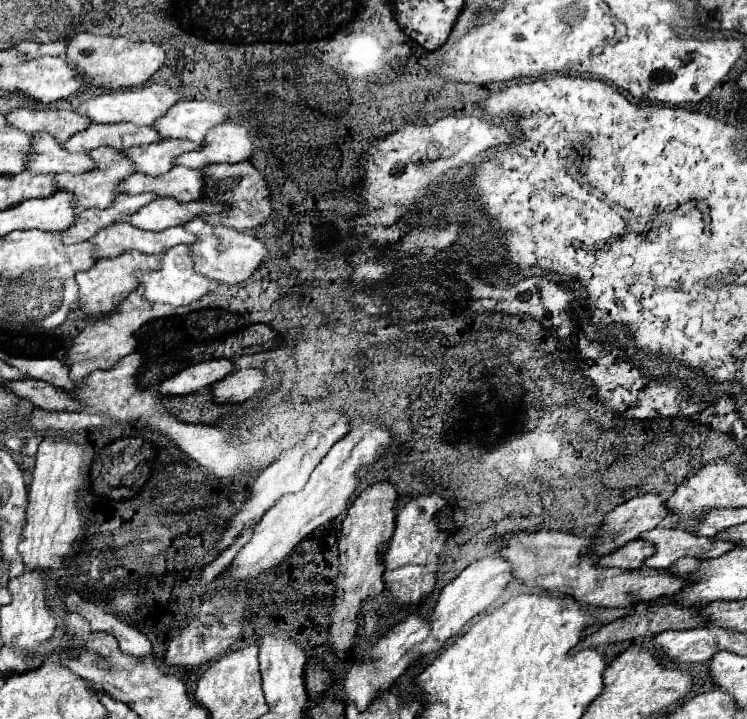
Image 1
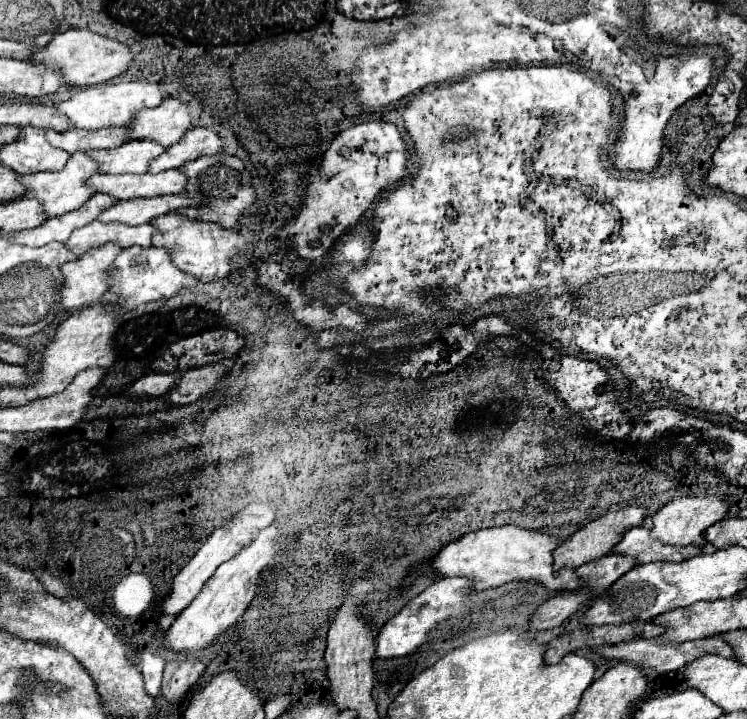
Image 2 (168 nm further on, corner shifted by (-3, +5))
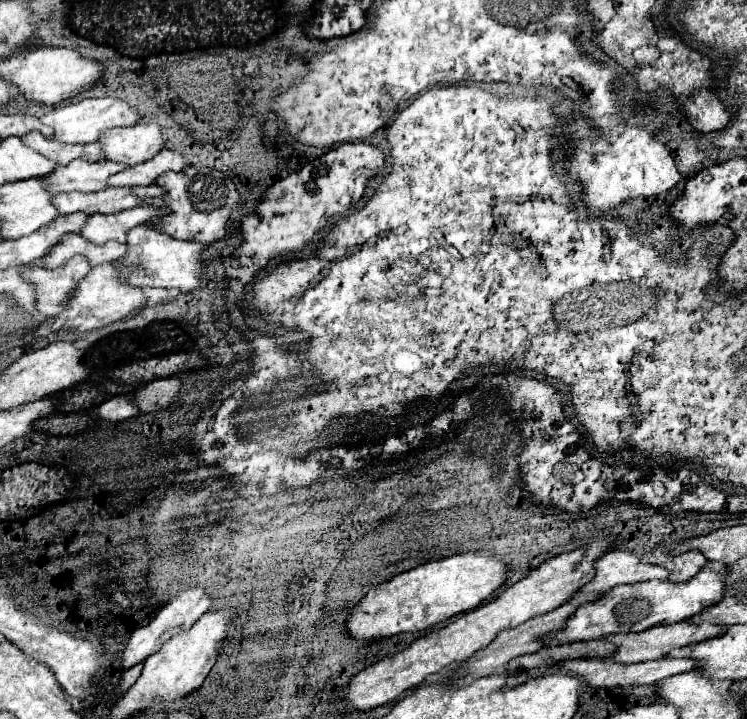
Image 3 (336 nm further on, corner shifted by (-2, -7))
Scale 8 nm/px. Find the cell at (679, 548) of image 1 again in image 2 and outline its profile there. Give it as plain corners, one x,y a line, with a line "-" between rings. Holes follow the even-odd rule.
638,526
638,528
632,528
624,534
622,542
616,544
614,552
618,554
628,554
632,556
638,564
648,564
648,562
656,562
656,560
668,560
668,562
682,562
682,560
688,560
692,556
700,556
700,554
706,554
708,550
706,548
700,548
700,546
670,546
670,544
664,544
660,540
652,540
652,534
648,528
644,526

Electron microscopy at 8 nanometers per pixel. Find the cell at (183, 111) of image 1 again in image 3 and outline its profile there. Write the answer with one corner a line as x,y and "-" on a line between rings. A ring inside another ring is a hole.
137,124
131,128
115,128
103,132
97,140
103,148
103,160
135,166
143,160
151,160
163,150
161,128
157,124

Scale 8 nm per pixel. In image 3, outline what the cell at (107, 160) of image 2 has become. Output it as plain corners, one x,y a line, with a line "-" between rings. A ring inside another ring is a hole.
73,160
67,166
55,168
51,176
41,176
39,180
51,180
51,188
55,194
59,192
95,192
107,188
107,178
111,174
121,172
127,168
119,162
87,162
87,160

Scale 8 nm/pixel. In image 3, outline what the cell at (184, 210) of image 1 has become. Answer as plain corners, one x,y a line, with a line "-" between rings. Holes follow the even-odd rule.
139,206
115,214
93,214
87,224
83,224
83,232
79,232
85,240
91,240
93,244
105,244
107,240
115,242
125,242
127,230
139,226
139,224
149,224
153,216
163,216
167,210
157,208
153,212
153,206

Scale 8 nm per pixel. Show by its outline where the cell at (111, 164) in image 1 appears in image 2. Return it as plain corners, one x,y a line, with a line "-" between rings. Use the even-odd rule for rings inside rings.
74,152
64,170
60,170
60,172
36,172
36,174
22,176
22,180
24,180
24,186
32,188
34,196
38,200
42,200
48,216
62,216
66,212
80,208
92,194
96,194
96,190
88,188
88,180
94,174
100,174
100,168
96,168
96,162
86,152

